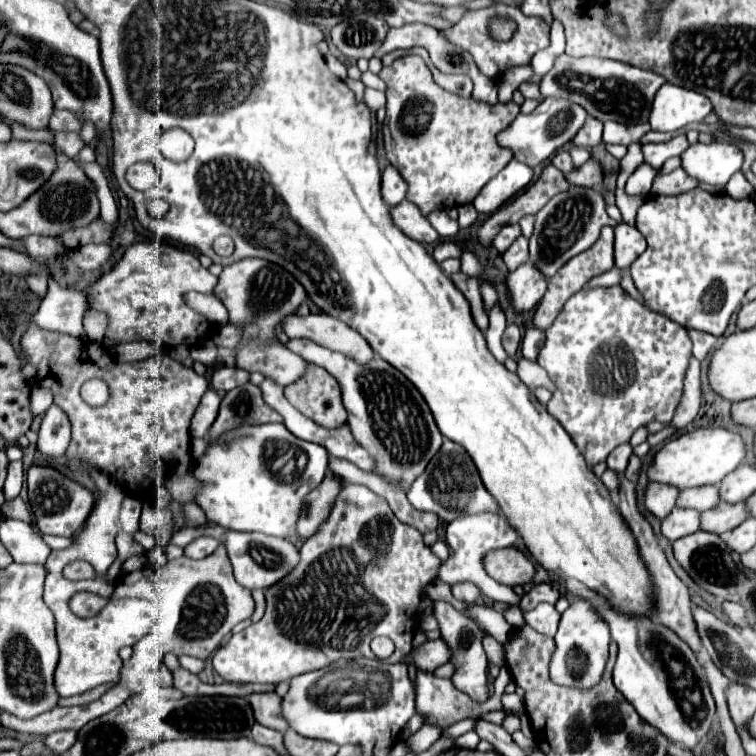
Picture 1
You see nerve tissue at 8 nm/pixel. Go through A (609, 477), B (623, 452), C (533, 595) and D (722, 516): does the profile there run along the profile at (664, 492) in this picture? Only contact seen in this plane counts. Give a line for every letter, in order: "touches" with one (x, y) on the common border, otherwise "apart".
A: apart
B: apart
C: apart
D: apart

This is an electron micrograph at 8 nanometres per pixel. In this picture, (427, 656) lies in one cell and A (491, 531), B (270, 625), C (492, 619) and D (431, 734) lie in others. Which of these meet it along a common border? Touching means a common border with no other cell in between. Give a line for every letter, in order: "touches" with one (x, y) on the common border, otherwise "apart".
A: apart
B: touches (407, 654)
C: apart
D: apart

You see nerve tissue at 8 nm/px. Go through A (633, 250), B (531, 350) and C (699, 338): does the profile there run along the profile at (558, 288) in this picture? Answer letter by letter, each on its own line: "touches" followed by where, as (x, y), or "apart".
A: touches (613, 246)
B: touches (537, 327)
C: apart

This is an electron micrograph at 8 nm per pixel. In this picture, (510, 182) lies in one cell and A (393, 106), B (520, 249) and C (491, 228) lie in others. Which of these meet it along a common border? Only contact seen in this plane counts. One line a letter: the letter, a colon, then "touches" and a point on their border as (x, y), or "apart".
A: touches (491, 178)
B: apart
C: touches (511, 198)

